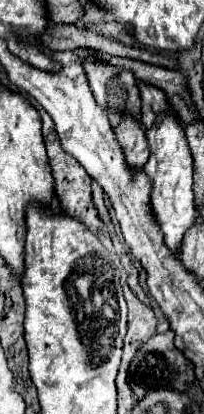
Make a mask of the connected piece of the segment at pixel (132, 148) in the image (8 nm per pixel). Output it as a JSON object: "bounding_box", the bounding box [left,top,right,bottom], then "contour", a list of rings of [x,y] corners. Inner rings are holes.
{"bounding_box":[115,117,149,171],"contour":[[[123,117],[119,127],[115,129],[117,143],[123,149],[127,167],[131,171],[141,171],[149,157],[149,145],[145,139],[145,131],[141,129],[141,123],[133,121],[131,117]]]}

